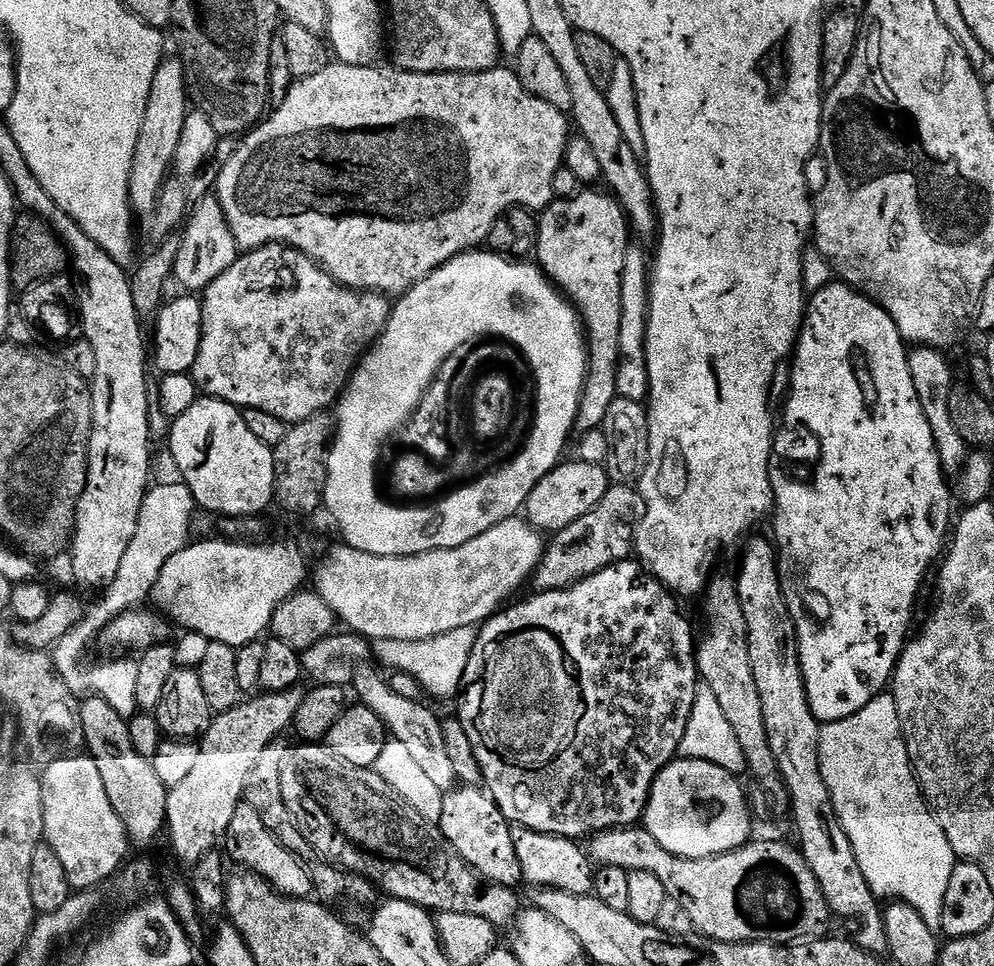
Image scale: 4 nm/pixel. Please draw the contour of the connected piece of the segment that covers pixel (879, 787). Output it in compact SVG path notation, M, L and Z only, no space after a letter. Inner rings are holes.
M885 690L879 696L875 696L858 714L850 718L842 718L838 722L830 722L823 725L820 730L820 765L822 766L822 778L826 778L826 786L830 790L830 798L834 802L834 810L842 822L842 830L846 830L846 838L850 838L850 846L854 846L854 858L858 858L858 866L862 866L862 874L866 882L870 882L872 893L884 902L899 902L909 904L922 914L922 922L932 929L939 929L942 922L942 902L946 902L946 886L950 886L950 874L954 874L954 866L958 862L955 850L950 846L950 838L946 838L946 830L938 826L934 814L924 801L924 793L920 790L920 783L916 781L916 772L910 762L908 747L904 741L902 722L898 718L898 706L894 702L891 691Z

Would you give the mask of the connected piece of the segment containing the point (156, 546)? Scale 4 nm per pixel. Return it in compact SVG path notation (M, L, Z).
M184 483L169 486L149 487L147 495L144 496L142 510L139 512L138 526L135 528L134 536L131 538L130 545L126 548L125 557L122 558L122 566L118 566L117 577L114 578L111 585L103 589L100 601L96 605L89 607L84 613L82 622L78 622L78 626L74 626L74 630L70 630L70 634L65 634L63 638L50 649L52 657L52 665L56 667L56 673L60 675L66 682L66 686L72 691L77 698L85 696L97 696L98 698L106 698L106 702L110 702L110 706L114 710L118 710L118 714L122 714L126 718L137 715L138 712L138 694L136 688L138 686L138 666L136 660L132 658L124 658L128 660L104 660L101 664L83 664L84 655L88 652L88 647L103 633L104 628L114 618L118 618L123 612L130 612L134 608L139 608L151 597L154 590L154 582L158 582L158 574L176 553L186 548L191 541L190 530L192 528L192 520L194 512L197 512L198 505L190 490Z

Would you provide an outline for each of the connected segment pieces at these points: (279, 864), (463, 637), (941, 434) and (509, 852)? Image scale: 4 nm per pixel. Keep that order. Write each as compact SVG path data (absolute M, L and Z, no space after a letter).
M243 802L238 806L238 810L234 810L234 819L230 821L230 830L228 831L228 839L226 841L226 849L228 848L227 855L230 857L232 855L232 860L236 863L236 866L243 866L247 871L254 872L258 876L264 877L265 880L268 881L269 884L272 885L273 888L276 889L277 892L282 893L284 896L294 896L297 898L308 898L313 895L312 890L312 879L310 878L310 874L308 873L307 867L303 860L300 860L294 855L290 850L286 850L286 846L282 846L282 842L278 842L278 838L272 833L270 830L266 830L265 824L262 823L262 818L258 818L258 813L254 811L254 806L250 806L249 804L245 804Z
M462 626L462 630L450 630L425 640L381 640L375 645L376 656L386 667L397 668L413 676L430 695L444 700L447 696L455 697L461 691L466 666L476 645L476 634L476 628Z
M913 347L908 354L910 378L914 378L914 390L918 390L918 402L922 402L922 414L930 422L930 434L934 434L934 446L938 450L940 464L949 477L959 477L970 455L970 445L958 434L958 426L950 418L950 394L954 387L952 368L943 351L938 348Z
M460 786L447 793L438 827L450 846L458 850L461 861L489 884L516 888L524 880L522 866L518 866L518 854L514 851L513 825L508 823L500 807L483 787Z

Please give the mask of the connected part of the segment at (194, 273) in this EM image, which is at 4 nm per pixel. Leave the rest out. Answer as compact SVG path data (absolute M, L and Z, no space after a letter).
M212 194L202 197L197 204L195 201L191 205L186 227L180 236L180 249L174 269L175 283L180 283L184 287L181 289L189 293L203 293L204 289L210 286L210 282L218 278L218 274L222 274L235 262L237 255L236 239L230 230L220 201Z

